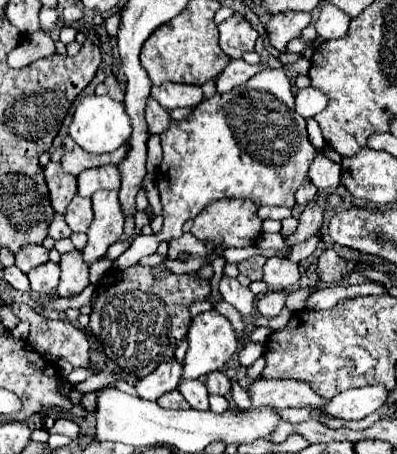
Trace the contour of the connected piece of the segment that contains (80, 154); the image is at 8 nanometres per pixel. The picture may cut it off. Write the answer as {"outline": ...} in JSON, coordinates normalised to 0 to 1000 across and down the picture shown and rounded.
{"outline":[[[161,302],[161,337],[156,337],[156,350],[151,350],[151,363],[166,381],[176,385],[196,385],[207,381],[212,372],[227,372],[227,368],[252,368],[252,363],[297,363],[307,355],[307,346],[317,341],[322,324],[307,319],[302,328],[282,333],[282,337],[262,337],[262,341],[237,341],[237,337],[222,337],[212,328],[202,328],[181,302]]]}

